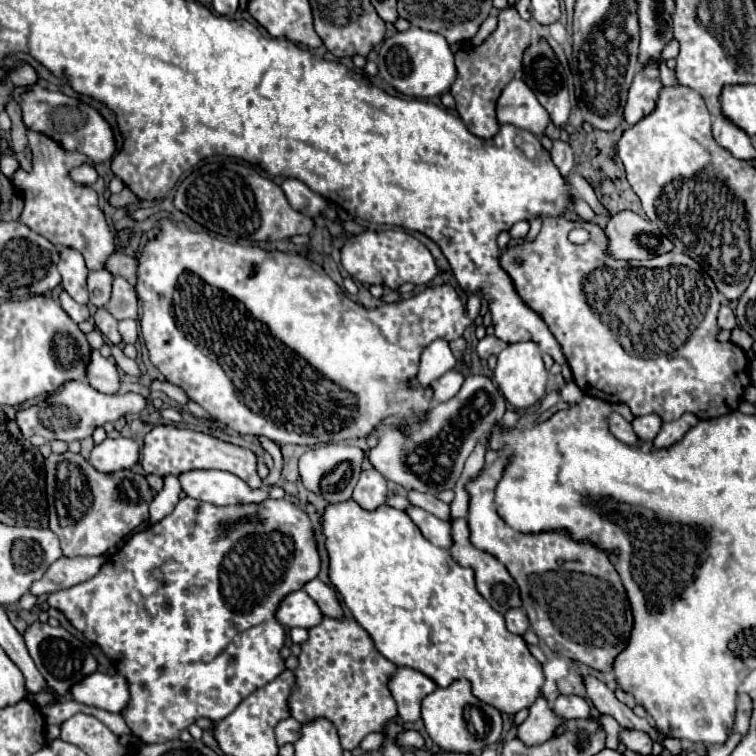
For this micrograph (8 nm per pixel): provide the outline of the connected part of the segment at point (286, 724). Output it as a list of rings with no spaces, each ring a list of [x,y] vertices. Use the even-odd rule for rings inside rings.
[[[292,717],[288,719],[282,719],[275,727],[276,742],[279,747],[282,747],[284,743],[294,743],[298,737],[300,737],[300,723]]]

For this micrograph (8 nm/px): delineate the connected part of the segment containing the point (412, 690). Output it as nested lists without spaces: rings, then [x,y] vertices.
[[[400,667],[396,675],[390,679],[390,691],[398,705],[398,717],[404,723],[418,721],[422,699],[436,687],[438,685],[424,673],[410,667]]]

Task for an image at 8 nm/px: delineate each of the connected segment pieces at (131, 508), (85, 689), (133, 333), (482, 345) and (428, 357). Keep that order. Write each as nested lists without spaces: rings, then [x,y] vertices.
[[[72,451],[48,455],[44,467],[50,529],[58,535],[66,557],[104,555],[140,523],[148,521],[148,505],[156,493],[144,475],[132,469],[100,473],[80,453]]]
[[[96,671],[72,685],[70,697],[78,703],[118,713],[128,703],[128,685],[122,675],[104,675]]]
[[[122,321],[120,323],[120,333],[124,337],[124,343],[134,343],[138,339],[138,331],[136,331],[136,321]]]
[[[486,335],[484,339],[478,341],[476,353],[478,353],[480,359],[488,359],[490,355],[498,355],[504,347],[506,347],[506,343],[500,341],[496,335]]]
[[[436,339],[422,351],[420,359],[420,371],[418,371],[418,383],[430,385],[438,377],[442,377],[446,371],[454,369],[458,363],[456,355],[452,353],[452,347],[446,339]]]

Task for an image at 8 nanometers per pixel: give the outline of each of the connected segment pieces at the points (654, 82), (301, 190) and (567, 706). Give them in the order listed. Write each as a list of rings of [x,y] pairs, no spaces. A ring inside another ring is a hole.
[[[644,67],[636,73],[634,83],[628,93],[628,101],[624,107],[624,119],[628,125],[636,125],[636,121],[644,119],[656,107],[656,97],[662,89],[658,67]]]
[[[288,177],[288,179],[284,179],[284,183],[280,187],[282,187],[288,203],[296,211],[300,211],[308,217],[318,217],[318,213],[322,213],[326,207],[326,201],[320,195],[316,195],[310,187],[306,187],[300,179]]]
[[[560,695],[556,701],[554,701],[554,713],[562,719],[562,721],[570,721],[570,719],[584,719],[590,715],[590,707],[588,703],[582,699],[582,697],[576,697],[576,695]]]

